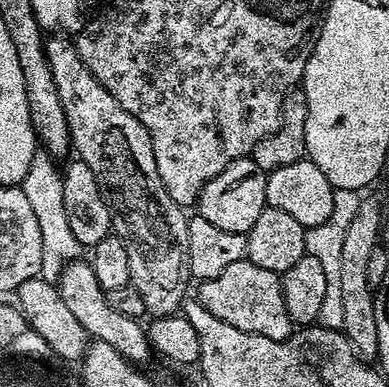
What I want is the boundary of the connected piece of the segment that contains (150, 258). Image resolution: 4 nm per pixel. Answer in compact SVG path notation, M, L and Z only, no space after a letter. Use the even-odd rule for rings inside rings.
M54 35L46 41L46 58L48 59L48 67L52 67L52 79L56 79L56 87L60 91L60 103L64 103L64 113L68 119L70 127L70 144L73 152L77 154L81 161L88 163L88 167L92 167L92 175L96 175L96 183L100 183L100 191L104 195L104 199L110 208L110 216L112 218L113 232L128 247L128 271L130 272L130 284L136 291L140 291L140 295L144 295L144 307L147 314L151 318L155 317L173 317L183 308L184 302L187 300L186 288L192 285L190 268L188 267L188 220L183 206L178 205L172 199L172 195L168 195L168 191L164 187L164 183L160 183L160 171L156 171L156 159L154 158L154 148L152 147L152 139L148 135L146 128L137 121L132 115L128 115L128 111L124 111L124 107L120 107L120 103L116 103L116 99L112 99L109 93L101 83L96 79L96 75L92 75L92 71L88 71L88 67L84 63L84 59L80 59L77 44L69 36Z

